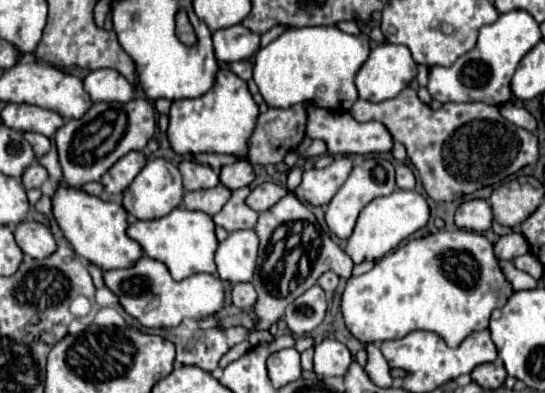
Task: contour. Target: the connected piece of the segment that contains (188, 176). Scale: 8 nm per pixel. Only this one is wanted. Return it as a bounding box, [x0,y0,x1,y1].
[179,159,219,191]

